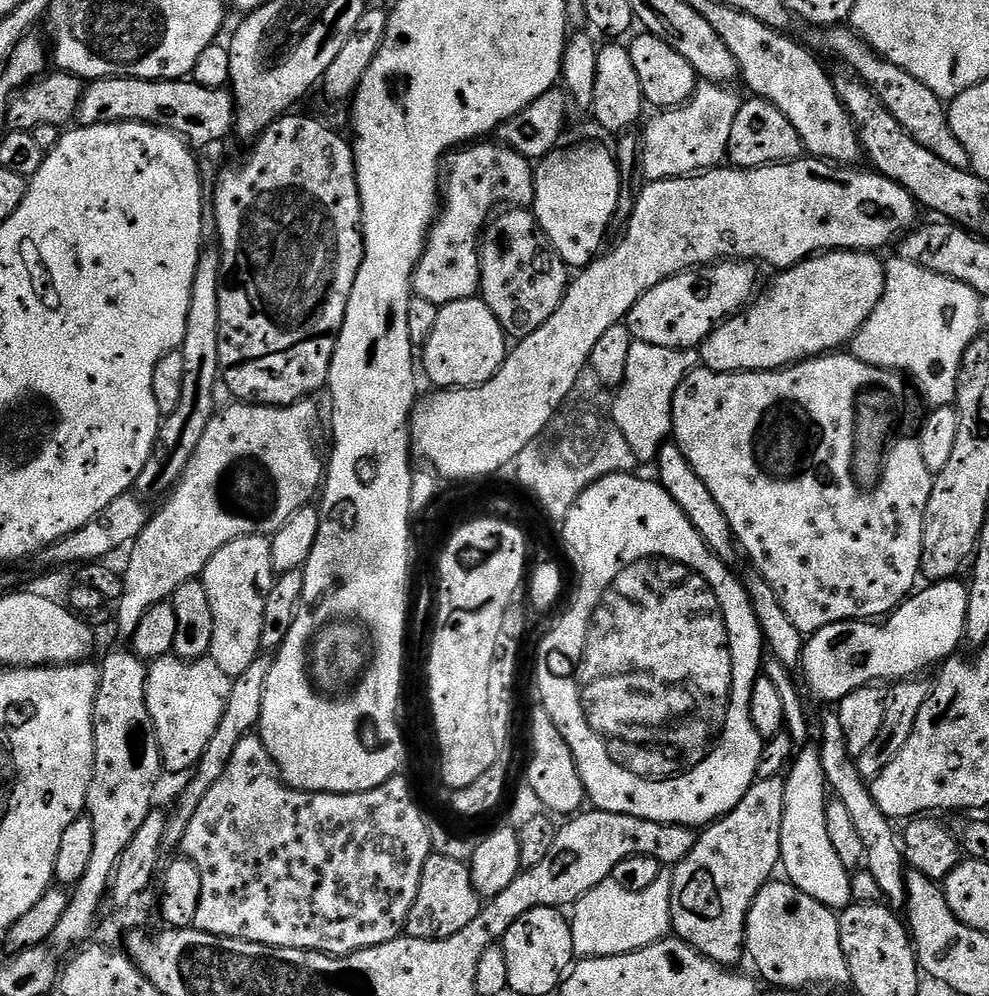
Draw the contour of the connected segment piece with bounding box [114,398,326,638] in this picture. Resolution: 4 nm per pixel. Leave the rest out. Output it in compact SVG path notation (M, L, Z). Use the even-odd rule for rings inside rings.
M305 398L293 404L281 404L279 406L233 402L228 408L217 411L216 415L212 417L210 426L206 426L206 434L202 434L202 442L198 442L198 450L192 455L183 476L180 477L179 484L176 485L171 495L161 503L165 504L161 506L160 513L157 516L155 513L149 519L148 525L142 530L142 534L138 534L138 538L133 540L134 552L131 555L130 566L122 572L124 577L122 598L115 601L114 604L114 608L116 608L116 624L120 627L120 632L124 635L124 638L130 638L135 634L138 630L138 622L142 622L142 618L146 618L146 610L150 610L150 606L158 606L171 601L172 596L178 590L178 586L182 586L184 582L203 577L206 562L210 562L210 558L214 558L214 554L218 554L218 550L222 550L222 546L247 536L271 537L272 533L282 526L286 526L286 522L290 522L290 518L294 518L294 514L298 514L300 508L313 503L314 497L321 491L322 481L326 476L325 461L322 456L320 460L320 452L316 449L316 440L312 437L312 431L316 428L316 419L320 416L314 401L315 399Z

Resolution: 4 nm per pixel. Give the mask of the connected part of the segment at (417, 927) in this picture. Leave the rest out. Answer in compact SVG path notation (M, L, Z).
M431 855L422 870L422 882L418 886L418 898L414 910L410 910L407 935L423 940L445 940L470 926L478 918L482 897L476 893L472 870L468 864L454 862L454 858Z

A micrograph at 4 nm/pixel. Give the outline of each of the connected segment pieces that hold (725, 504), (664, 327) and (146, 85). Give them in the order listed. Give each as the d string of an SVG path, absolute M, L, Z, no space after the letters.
M844 354L814 356L778 372L715 372L699 366L681 382L673 398L671 435L674 442L682 454L686 454L690 466L694 466L694 474L706 482L706 490L714 494L714 502L722 506L722 514L726 514L726 522L737 545L743 555L745 552L752 559L751 567L770 582L770 590L778 594L786 618L805 634L822 630L834 622L887 617L912 595L917 587L916 580L921 579L924 515L934 479L933 473L926 470L926 462L922 462L918 431L922 420L921 401L914 395L909 381L891 368L870 366L851 354L840 355Z
M729 258L711 266L680 272L676 276L666 278L666 282L658 282L658 286L654 286L654 290L646 290L646 294L642 294L642 298L638 298L638 302L634 302L628 312L626 323L633 341L649 343L650 346L699 349L716 327L723 324L729 316L735 316L757 295L756 268L755 263Z
M107 76L91 81L85 87L74 120L82 128L95 124L121 124L127 120L157 124L160 128L176 132L193 149L200 150L233 135L236 127L236 99L227 87L209 88L192 78L139 80L133 76Z

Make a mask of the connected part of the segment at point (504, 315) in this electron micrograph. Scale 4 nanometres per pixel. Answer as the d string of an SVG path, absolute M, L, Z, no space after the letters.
M523 208L501 211L484 229L480 242L479 295L490 306L494 318L498 318L505 336L518 341L534 334L558 310L569 283L568 265L552 249L531 211Z

